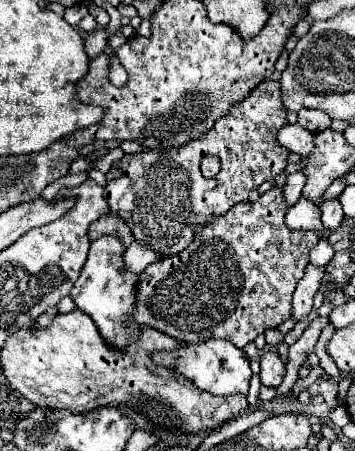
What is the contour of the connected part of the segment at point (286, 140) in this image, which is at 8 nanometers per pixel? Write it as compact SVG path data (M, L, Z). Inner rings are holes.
M285 125L277 133L277 141L281 147L287 147L289 153L297 153L299 157L307 157L313 151L313 133L303 129L301 125Z

